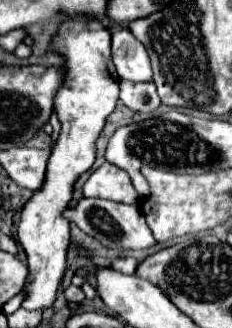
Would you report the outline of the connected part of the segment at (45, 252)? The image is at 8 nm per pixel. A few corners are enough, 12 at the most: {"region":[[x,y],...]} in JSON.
{"region":[[70,17],[54,99],[62,133],[24,205],[22,307],[44,311],[66,271],[72,185],[118,103],[110,33]]}

